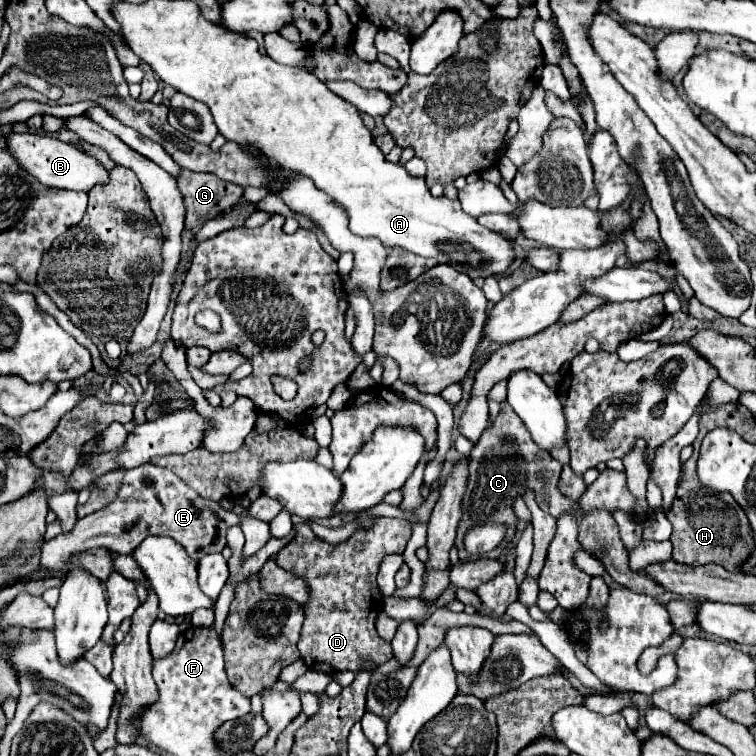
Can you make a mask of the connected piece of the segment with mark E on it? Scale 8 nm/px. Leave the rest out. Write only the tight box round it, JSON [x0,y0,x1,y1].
[40,463,242,571]

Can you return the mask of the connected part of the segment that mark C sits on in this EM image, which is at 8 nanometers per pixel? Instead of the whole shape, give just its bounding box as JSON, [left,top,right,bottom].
[456,405,576,559]

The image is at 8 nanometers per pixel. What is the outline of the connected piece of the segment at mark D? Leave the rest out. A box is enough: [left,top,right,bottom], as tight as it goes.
[274,517,412,673]

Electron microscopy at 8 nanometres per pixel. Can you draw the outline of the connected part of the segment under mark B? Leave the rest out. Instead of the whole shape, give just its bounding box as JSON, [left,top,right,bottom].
[6,133,108,191]

